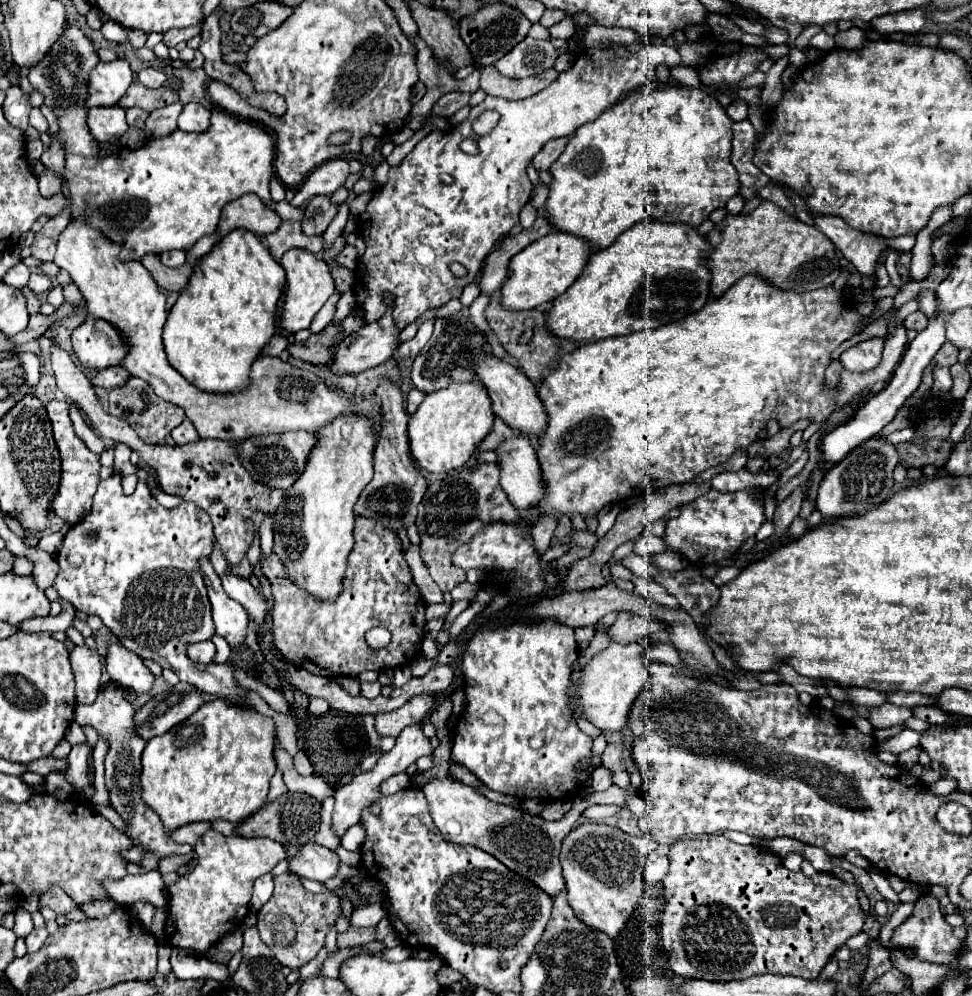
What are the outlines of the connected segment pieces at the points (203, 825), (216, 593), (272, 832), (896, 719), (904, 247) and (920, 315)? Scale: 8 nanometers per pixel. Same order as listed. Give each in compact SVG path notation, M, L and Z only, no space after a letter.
M194 822L194 824L186 824L186 826L178 828L178 830L174 830L172 838L178 844L190 844L190 846L194 846L200 840L200 836L204 836L208 830L212 830L210 822Z
M204 562L202 574L208 588L210 604L212 604L212 618L216 624L216 632L224 636L232 648L242 648L246 644L244 640L248 634L246 610L238 602L228 598L228 594L224 594L220 578L216 570L210 566L210 562Z
M288 792L288 794L280 796L276 802L272 802L268 808L262 808L256 814L252 814L250 818L246 818L238 826L238 834L244 838L266 836L266 838L272 838L284 846L308 844L308 842L312 842L312 838L316 836L316 832L320 828L320 810L322 810L322 802L316 800L314 796Z
M884 702L878 708L868 708L868 722L874 728L898 726L898 724L904 724L910 716L912 716L912 710L910 708L894 706L894 704L888 704L888 702Z
M909 234L897 238L885 238L885 244L889 248L898 248L900 252L911 251L916 243L916 235Z
M914 312L904 320L904 326L910 330L916 330L916 332L922 332L928 326L928 318L924 312Z

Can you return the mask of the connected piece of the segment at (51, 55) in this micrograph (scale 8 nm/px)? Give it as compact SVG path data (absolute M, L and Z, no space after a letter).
M66 24L64 32L52 44L46 58L28 70L28 80L30 80L32 88L44 96L44 106L52 108L52 112L56 114L56 120L58 120L56 136L58 136L66 156L68 154L98 156L102 150L100 142L92 140L92 134L86 126L88 80L90 80L90 72L96 68L98 62L100 62L100 58L98 58L94 42L76 24Z

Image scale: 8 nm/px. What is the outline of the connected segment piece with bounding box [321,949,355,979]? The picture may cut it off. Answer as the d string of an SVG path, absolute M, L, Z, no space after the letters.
M344 949L336 954L329 954L327 959L323 963L321 974L326 977L338 979L340 964L346 958L353 955L355 955L355 953L349 949Z

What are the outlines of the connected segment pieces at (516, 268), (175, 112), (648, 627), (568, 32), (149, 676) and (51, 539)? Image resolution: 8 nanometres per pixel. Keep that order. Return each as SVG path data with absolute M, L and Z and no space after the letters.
M558 230L532 242L510 262L508 280L502 286L502 306L508 310L528 310L552 302L574 284L574 280L580 276L580 270L584 270L590 254L590 242Z
M174 102L170 106L150 112L150 116L146 120L146 128L144 128L146 138L164 138L164 136L172 134L178 128L176 120L180 116L180 110L182 110L182 102Z
M622 612L618 616L618 620L610 626L610 634L612 634L614 642L620 642L620 644L636 642L640 638L646 638L650 634L664 632L664 630L668 630L666 622L648 620L640 614L632 614L632 612Z
M566 16L566 18L560 20L558 24L550 26L548 30L550 30L550 36L552 36L552 38L564 38L564 40L566 40L566 38L570 38L570 36L576 32L576 26L574 26L572 18Z
M110 644L106 656L106 670L114 682L136 694L148 694L154 686L154 674L146 668L142 658L120 644Z
M61 532L51 533L39 539L38 548L56 555L62 545L64 535Z

